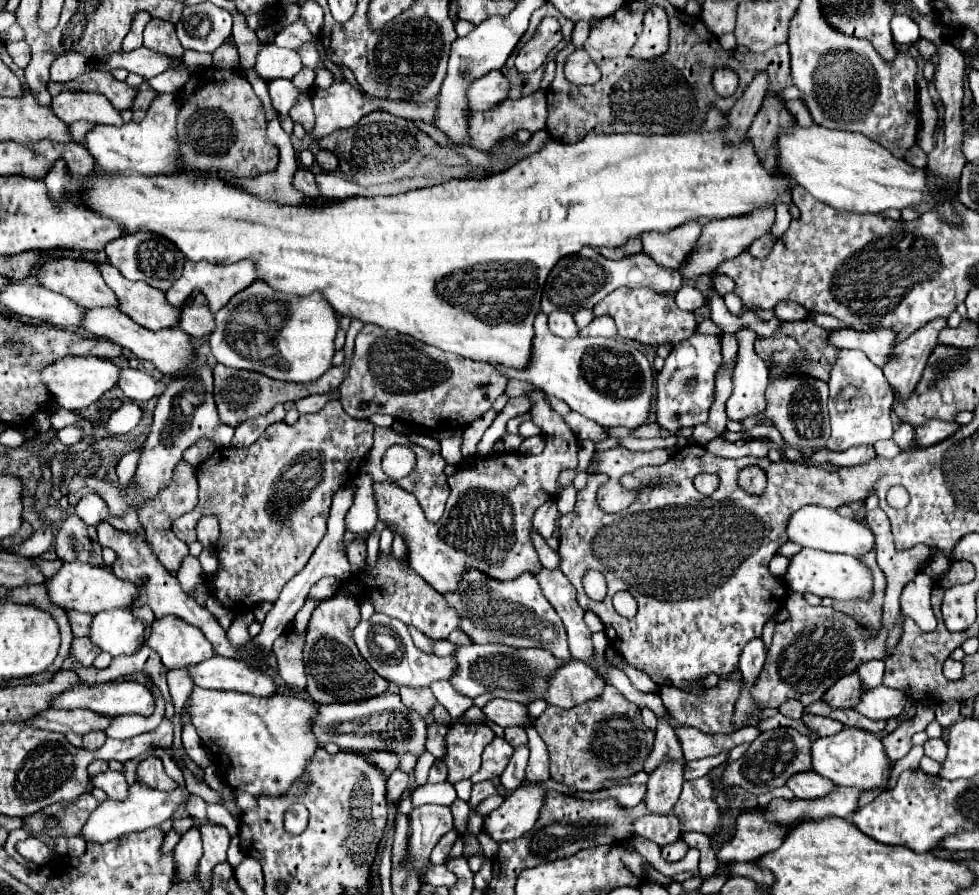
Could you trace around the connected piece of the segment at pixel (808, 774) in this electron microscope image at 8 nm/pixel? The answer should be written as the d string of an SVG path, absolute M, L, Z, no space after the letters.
M800 771L800 773L792 775L786 785L800 799L816 799L816 797L822 797L822 795L826 795L834 787L832 781L816 775L814 771Z

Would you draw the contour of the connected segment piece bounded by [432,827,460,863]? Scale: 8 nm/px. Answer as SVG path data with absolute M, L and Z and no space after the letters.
M454 827L452 831L448 831L438 843L436 843L436 847L434 847L434 851L432 851L432 863L444 863L444 859L448 857L448 853L450 853L450 849L452 849L452 845L454 845L454 839L458 839L460 837L460 833L458 833L458 829Z

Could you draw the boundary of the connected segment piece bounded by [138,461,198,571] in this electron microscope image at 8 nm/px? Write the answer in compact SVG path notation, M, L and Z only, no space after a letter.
M180 461L176 465L176 471L172 475L172 483L168 483L168 487L162 487L158 491L158 495L154 499L150 499L148 503L144 503L144 507L138 509L138 521L140 525L144 527L146 531L146 539L150 541L154 553L158 555L160 563L168 569L168 571L178 571L180 567L180 561L182 557L188 555L188 545L184 541L180 541L172 531L172 521L188 511L192 511L196 507L196 501L198 501L198 483L196 483L196 469L186 463L186 461Z

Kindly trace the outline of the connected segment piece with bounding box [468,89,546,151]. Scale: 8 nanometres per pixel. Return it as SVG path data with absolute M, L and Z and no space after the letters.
M542 89L520 99L504 99L498 103L498 107L492 107L482 113L468 113L470 145L480 151L490 151L496 141L512 137L518 129L528 129L530 133L536 133L544 129L544 125L546 125L546 97Z

